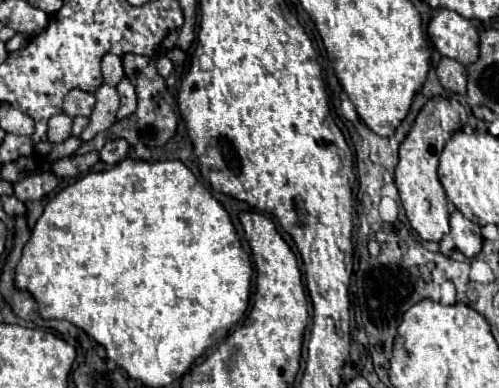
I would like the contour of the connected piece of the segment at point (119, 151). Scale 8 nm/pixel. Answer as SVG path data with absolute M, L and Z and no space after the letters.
M115 138L115 140L109 140L99 154L101 154L101 160L105 164L117 164L117 162L121 162L125 158L127 150L129 150L129 144L125 140L121 140L121 138Z

